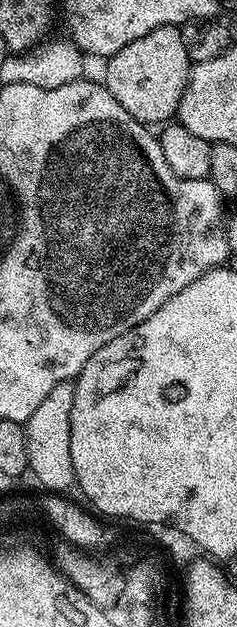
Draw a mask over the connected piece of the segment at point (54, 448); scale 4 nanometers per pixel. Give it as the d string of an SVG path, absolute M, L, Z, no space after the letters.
M67 380L54 386L54 390L46 394L38 410L34 410L34 414L30 414L30 418L23 423L28 472L48 492L64 492L76 482L74 464L70 462L70 410L74 410L75 393L73 381Z

